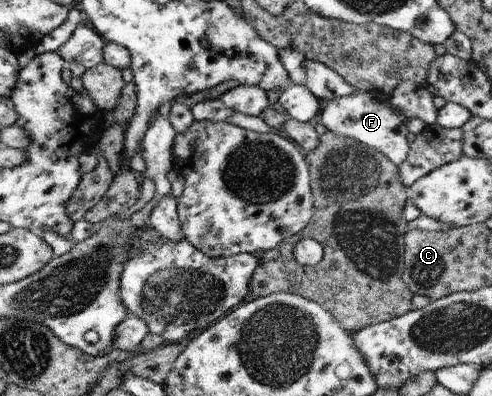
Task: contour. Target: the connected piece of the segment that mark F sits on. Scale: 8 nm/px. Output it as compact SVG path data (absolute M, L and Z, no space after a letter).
M354 91L336 100L322 101L317 120L328 132L345 138L353 138L357 142L374 148L397 166L404 161L408 153L406 126L399 115L392 113L387 102L375 100L373 95L372 91Z

